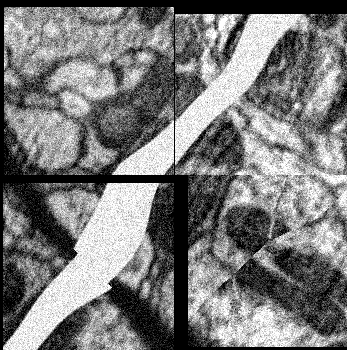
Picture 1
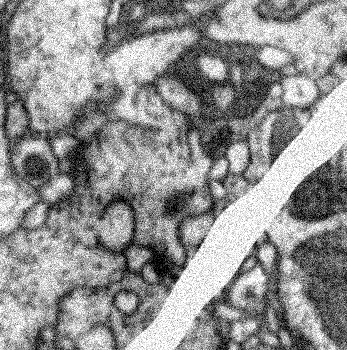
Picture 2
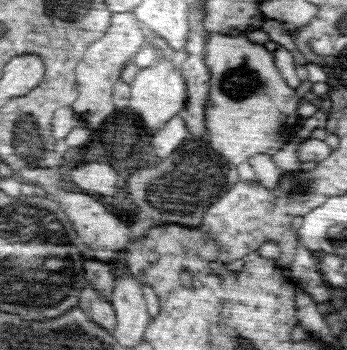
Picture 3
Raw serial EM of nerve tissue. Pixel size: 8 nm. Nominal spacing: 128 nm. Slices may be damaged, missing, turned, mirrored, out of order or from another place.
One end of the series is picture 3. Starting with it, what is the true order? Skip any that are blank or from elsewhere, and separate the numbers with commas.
3, 1, 2

